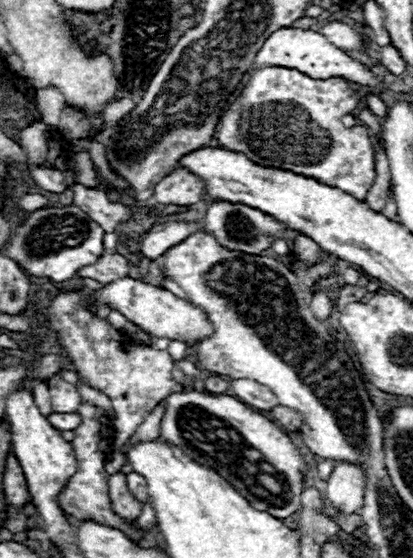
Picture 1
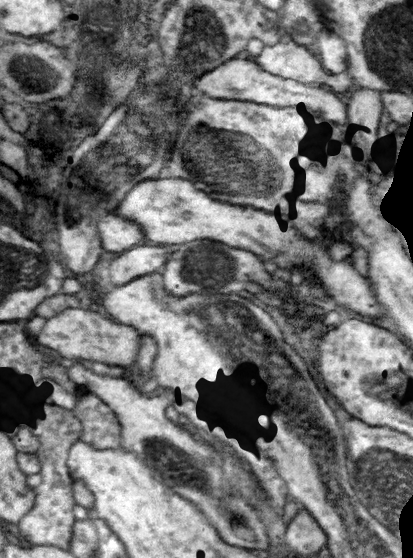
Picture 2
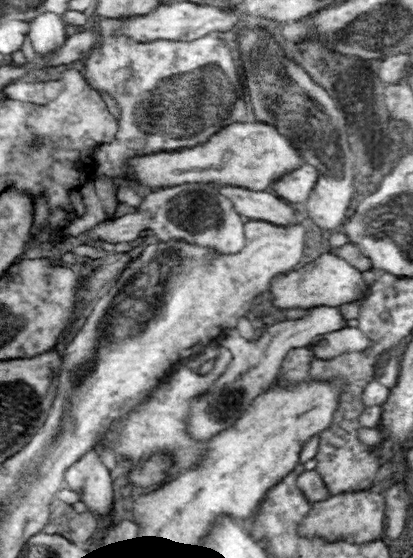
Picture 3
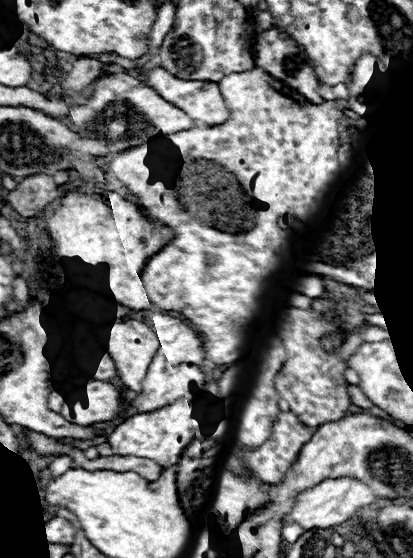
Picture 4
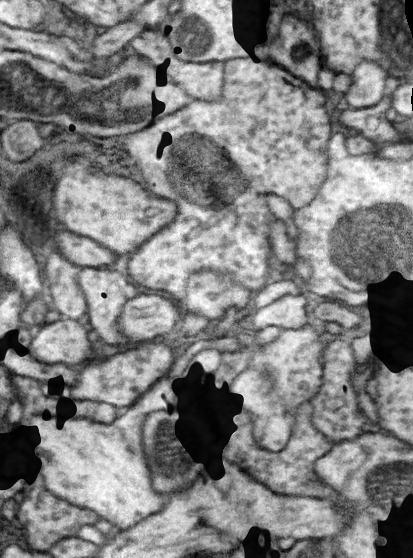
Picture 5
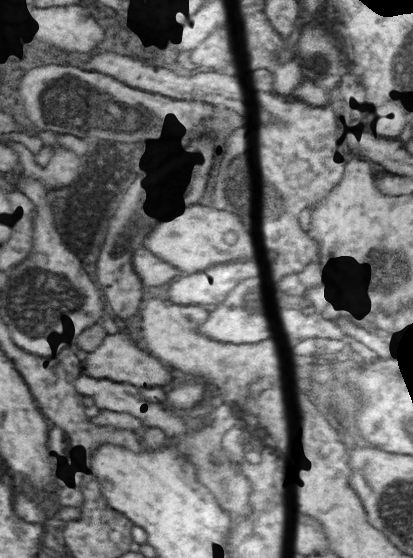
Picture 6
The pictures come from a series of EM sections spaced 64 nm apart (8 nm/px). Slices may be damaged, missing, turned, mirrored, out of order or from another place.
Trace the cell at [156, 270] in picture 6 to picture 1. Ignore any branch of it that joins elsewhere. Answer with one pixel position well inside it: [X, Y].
[180, 188]

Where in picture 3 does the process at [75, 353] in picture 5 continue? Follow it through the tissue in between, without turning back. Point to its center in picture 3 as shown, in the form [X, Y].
[329, 281]

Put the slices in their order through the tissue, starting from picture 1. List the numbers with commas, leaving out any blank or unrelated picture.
1, 2, 3, 6, 5, 4

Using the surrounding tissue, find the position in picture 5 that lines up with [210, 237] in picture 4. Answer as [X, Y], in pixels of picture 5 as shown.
[192, 212]

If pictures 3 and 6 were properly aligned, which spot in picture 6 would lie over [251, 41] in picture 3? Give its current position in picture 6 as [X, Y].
[219, 126]

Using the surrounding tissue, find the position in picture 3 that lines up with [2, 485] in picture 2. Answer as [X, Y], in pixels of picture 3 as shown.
[391, 438]

